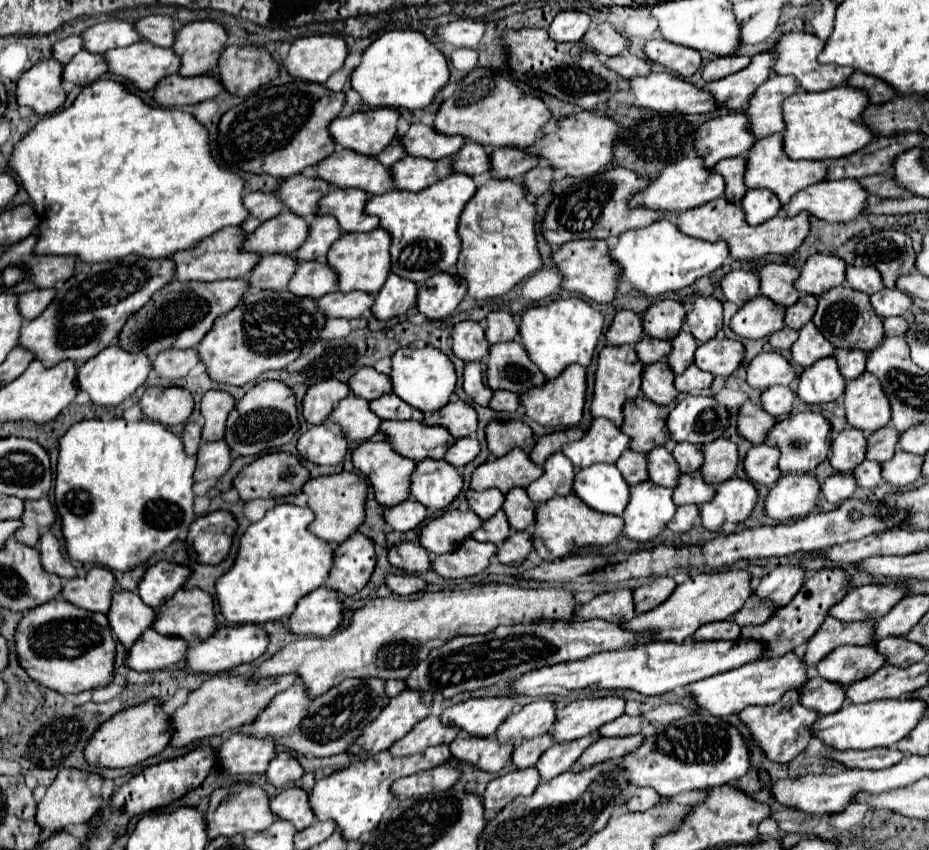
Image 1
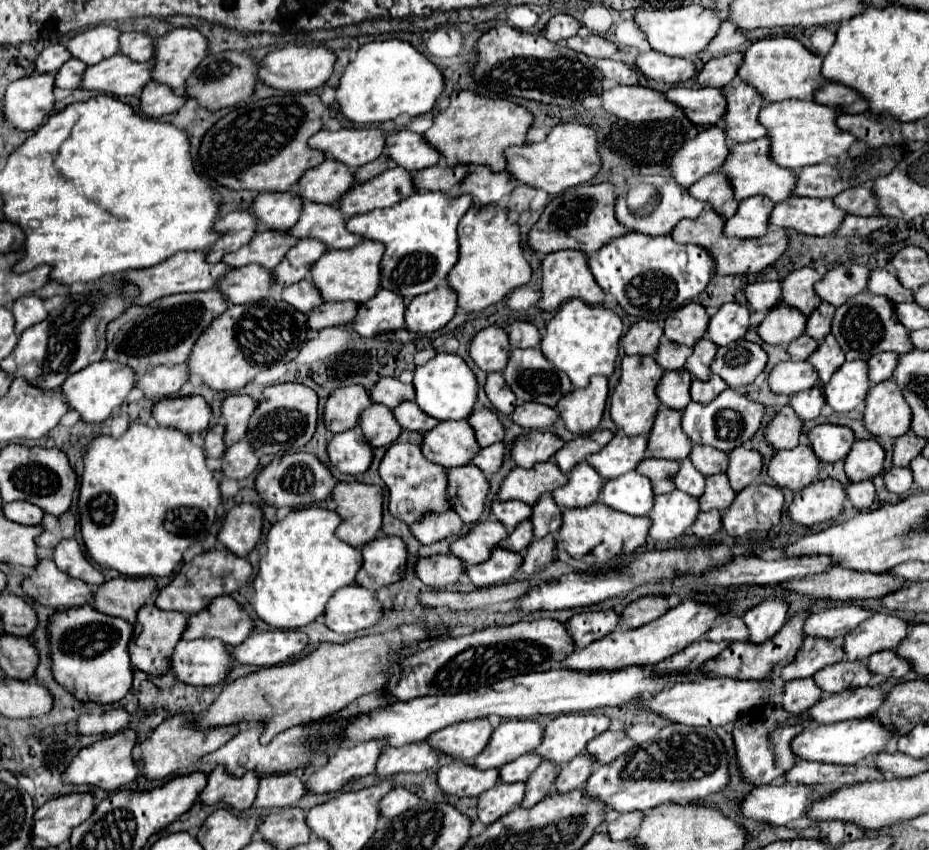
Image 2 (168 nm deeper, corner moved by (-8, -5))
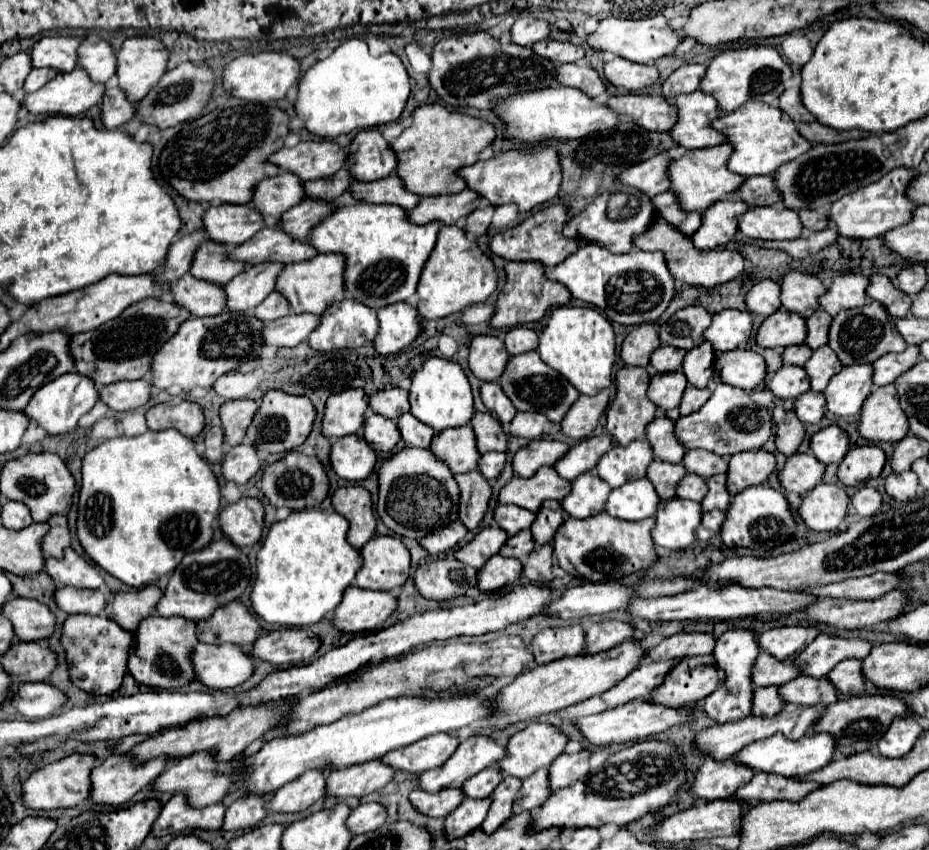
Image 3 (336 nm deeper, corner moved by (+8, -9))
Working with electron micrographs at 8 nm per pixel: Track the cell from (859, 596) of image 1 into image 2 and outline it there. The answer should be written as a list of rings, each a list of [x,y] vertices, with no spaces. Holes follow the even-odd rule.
[[[840,605],[834,609],[812,613],[804,625],[804,631],[806,635],[820,635],[842,641],[852,629],[856,629],[870,615],[874,615],[874,611],[868,607]]]

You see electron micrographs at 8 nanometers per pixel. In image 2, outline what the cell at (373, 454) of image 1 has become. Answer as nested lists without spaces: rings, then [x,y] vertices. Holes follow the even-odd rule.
[[[392,443],[388,451],[384,453],[380,465],[378,465],[378,475],[386,483],[390,491],[390,501],[388,509],[394,517],[402,519],[404,523],[414,523],[422,515],[432,513],[432,511],[448,511],[448,503],[444,497],[446,491],[446,479],[444,479],[444,467],[430,463],[418,445],[412,443]]]

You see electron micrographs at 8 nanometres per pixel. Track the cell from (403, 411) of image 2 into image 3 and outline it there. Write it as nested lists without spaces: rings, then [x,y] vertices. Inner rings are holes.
[[[404,413],[400,419],[398,419],[398,427],[400,427],[400,433],[402,433],[402,439],[408,447],[422,447],[422,449],[428,449],[436,431],[428,425],[424,425],[422,421],[418,421],[412,413]]]

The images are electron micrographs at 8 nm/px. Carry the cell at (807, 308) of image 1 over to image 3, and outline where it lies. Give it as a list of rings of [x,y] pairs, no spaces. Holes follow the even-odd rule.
[[[818,309],[818,311],[814,311],[812,317],[808,317],[806,345],[810,349],[818,349],[818,347],[828,343],[828,327],[830,327],[830,323],[832,323],[832,317],[824,309]]]

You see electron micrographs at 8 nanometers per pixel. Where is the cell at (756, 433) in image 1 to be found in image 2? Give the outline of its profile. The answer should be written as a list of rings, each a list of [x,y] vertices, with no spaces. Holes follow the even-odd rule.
[[[782,407],[774,413],[774,417],[764,427],[764,439],[770,447],[778,449],[792,449],[800,443],[802,437],[802,419],[790,407]]]

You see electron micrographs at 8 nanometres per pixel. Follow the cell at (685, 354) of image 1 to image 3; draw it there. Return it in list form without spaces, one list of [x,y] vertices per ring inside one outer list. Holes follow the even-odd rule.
[[[704,341],[700,347],[688,351],[682,371],[688,377],[688,383],[694,387],[708,387],[708,383],[714,377],[714,349],[708,341]]]

